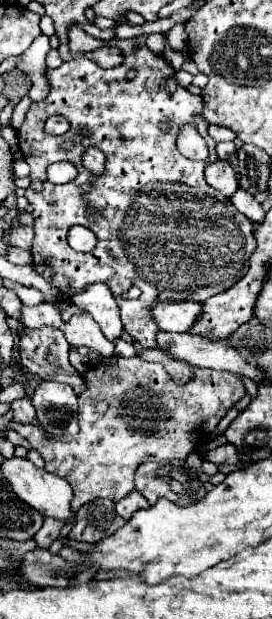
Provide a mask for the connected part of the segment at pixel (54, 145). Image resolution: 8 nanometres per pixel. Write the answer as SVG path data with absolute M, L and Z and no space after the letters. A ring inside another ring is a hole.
M145 34L131 40L111 40L111 46L117 46L123 54L123 64L111 70L105 70L97 62L87 60L83 56L63 62L59 68L45 70L45 78L49 82L49 94L45 100L31 104L31 108L25 114L23 126L17 130L17 136L19 136L19 148L27 164L31 166L31 174L29 174L31 180L41 178L43 174L43 180L41 180L43 190L35 192L29 188L25 192L35 218L35 240L31 250L33 268L41 276L49 278L49 282L55 288L61 288L61 292L65 292L65 298L69 298L73 292L79 292L79 288L85 288L87 284L93 284L93 282L109 284L111 292L117 296L125 330L143 348L157 348L155 334L159 328L153 324L153 318L149 316L149 308L157 300L205 302L207 298L231 288L237 280L241 280L241 276L245 276L249 268L249 256L255 252L255 236L247 216L237 212L231 200L221 196L221 192L213 192L213 188L209 188L209 184L203 178L205 166L217 160L215 142L207 134L209 122L203 118L203 108L205 108L203 98L193 96L189 90L181 88L175 80L175 70L171 68L171 64L161 54L151 52L145 46L145 40L147 40ZM131 68L137 70L137 76L133 80L127 80L125 74ZM53 114L65 116L71 124L71 128L63 136L49 136L43 130L45 120ZM161 120L173 120L169 132L161 132L159 128ZM183 124L193 124L197 132L207 140L209 158L205 162L189 160L177 150L177 136ZM81 128L87 128L87 136L79 134ZM67 140L73 142L73 150L69 152L61 150L61 144ZM87 146L99 148L107 158L107 170L101 178L91 176L81 164L81 152ZM63 160L75 164L77 178L61 186L47 182L45 166L53 162L63 162ZM87 182L91 182L93 186L91 186L91 192L83 194L81 184L87 184ZM85 206L101 210L103 218L89 220L85 214ZM75 224L85 226L97 234L99 242L93 248L93 252L87 252L87 254L77 252L67 244L67 230ZM131 286L137 286L141 290L141 296L137 300L121 298L123 292L127 292Z

